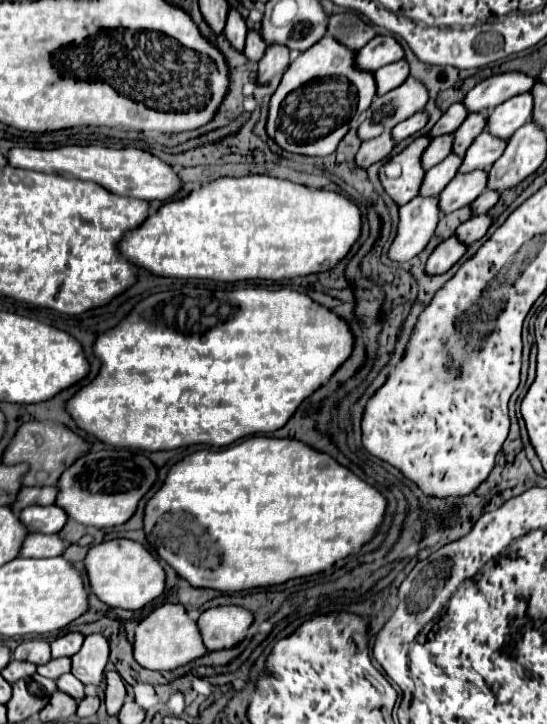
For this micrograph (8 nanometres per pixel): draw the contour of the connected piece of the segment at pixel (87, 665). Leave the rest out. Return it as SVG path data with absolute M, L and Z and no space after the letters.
M89 634L77 656L73 656L73 674L81 678L83 684L99 684L109 658L109 642L105 636Z

